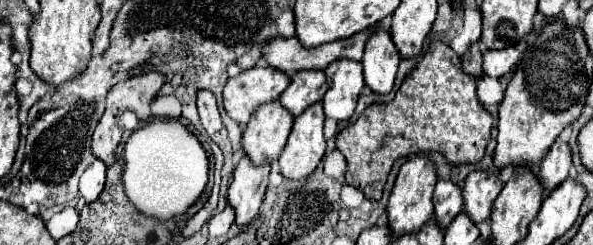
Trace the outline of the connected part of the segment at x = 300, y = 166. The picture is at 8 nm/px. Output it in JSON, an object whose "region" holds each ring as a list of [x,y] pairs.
{"region":[[[315,103],[307,107],[303,115],[293,121],[291,135],[279,159],[279,169],[285,179],[301,181],[309,177],[319,161],[325,155],[325,139],[323,139],[323,107]]]}

